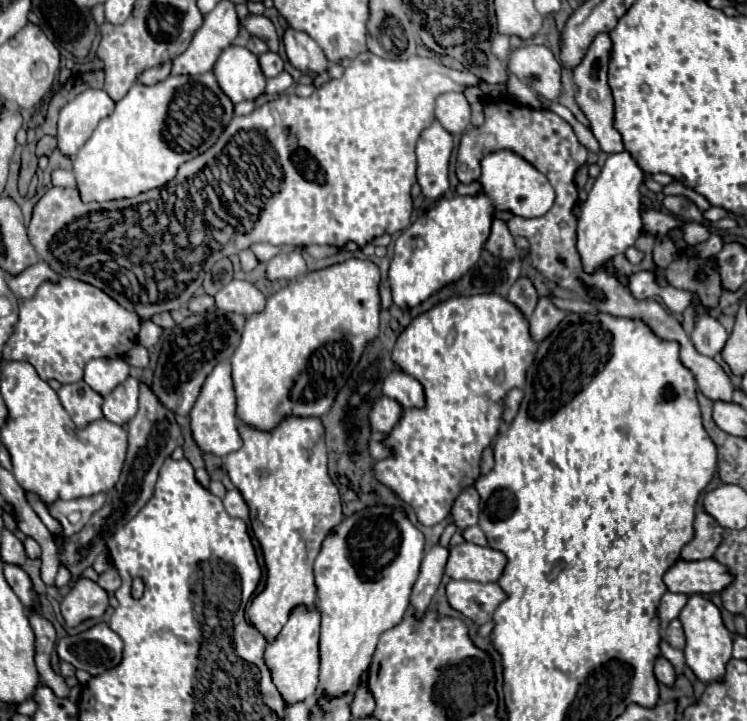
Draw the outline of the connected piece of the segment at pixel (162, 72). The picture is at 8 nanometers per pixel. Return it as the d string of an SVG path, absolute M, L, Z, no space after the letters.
M160 64L160 66L156 66L156 68L144 70L144 72L138 76L136 82L140 82L140 84L156 84L156 82L164 80L168 74L170 74L170 64Z

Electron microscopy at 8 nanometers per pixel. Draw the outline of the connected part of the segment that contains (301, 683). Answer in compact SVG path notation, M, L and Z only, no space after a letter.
M304 606L294 608L286 626L278 634L278 638L266 646L264 662L272 674L272 682L282 694L286 704L304 702L308 696L314 696L318 688L318 634L320 634L320 614L318 610L308 610Z

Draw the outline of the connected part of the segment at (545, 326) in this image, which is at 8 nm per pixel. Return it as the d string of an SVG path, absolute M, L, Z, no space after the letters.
M540 298L534 314L528 318L532 340L540 344L540 340L544 340L544 336L548 336L548 332L560 324L560 320L564 320L564 312L558 310L548 298Z

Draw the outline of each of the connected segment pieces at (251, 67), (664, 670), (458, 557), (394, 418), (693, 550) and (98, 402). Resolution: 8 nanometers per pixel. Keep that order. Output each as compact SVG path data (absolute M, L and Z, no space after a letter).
M230 46L214 64L214 76L222 92L234 102L256 100L264 94L266 78L258 66L258 56L248 48Z
M658 658L656 664L654 664L654 674L658 678L660 684L666 684L668 688L674 688L674 682L676 682L676 674L674 674L674 668L672 664L666 660L666 658Z
M470 542L450 548L448 564L444 574L454 580L476 580L476 582L496 582L506 558L502 552L488 546L476 546Z
M382 396L380 400L376 400L376 404L372 404L372 408L368 410L368 422L372 432L390 432L400 418L400 410L402 406L392 398Z
M698 512L694 520L694 538L682 548L684 560L712 558L722 540L722 526L706 512Z
M84 380L74 382L74 384L64 384L58 390L58 398L64 406L64 410L70 414L70 418L78 424L84 426L92 420L102 418L102 396L88 388Z

